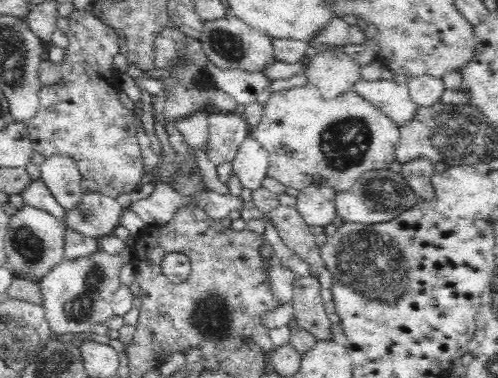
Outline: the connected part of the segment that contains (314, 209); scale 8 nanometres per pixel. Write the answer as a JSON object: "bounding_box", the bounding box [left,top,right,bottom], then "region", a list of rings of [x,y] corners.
{"bounding_box":[295,185,337,230],"region":[[[310,185],[296,197],[295,208],[308,226],[323,226],[330,230],[333,220],[337,218],[337,194],[331,186]]]}

